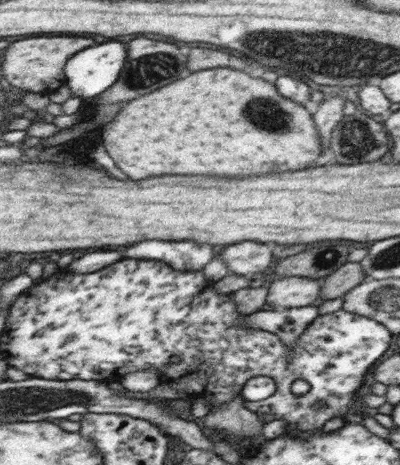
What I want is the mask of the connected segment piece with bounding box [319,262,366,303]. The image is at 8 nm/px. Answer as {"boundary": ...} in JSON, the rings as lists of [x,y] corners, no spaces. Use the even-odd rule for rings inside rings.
{"boundary":[[[348,262],[343,264],[338,270],[330,274],[330,276],[319,279],[321,288],[319,297],[322,298],[322,301],[319,303],[346,294],[364,280],[366,280],[366,276],[363,273],[361,263]]]}

